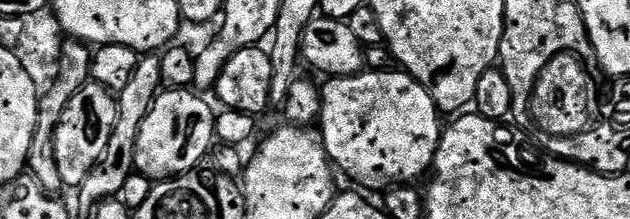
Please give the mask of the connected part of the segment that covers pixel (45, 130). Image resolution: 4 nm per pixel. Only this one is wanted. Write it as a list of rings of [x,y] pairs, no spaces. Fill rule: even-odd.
[[[73,39],[63,40],[62,54],[58,60],[58,76],[50,84],[50,88],[45,90],[38,98],[38,114],[36,115],[36,131],[32,135],[32,147],[28,147],[28,159],[26,167],[29,176],[44,187],[44,191],[51,195],[58,195],[63,192],[64,186],[60,179],[60,171],[56,167],[56,127],[60,123],[60,115],[64,115],[64,107],[90,81],[90,59],[92,53],[83,42]],[[61,191],[61,192],[60,192]]]

